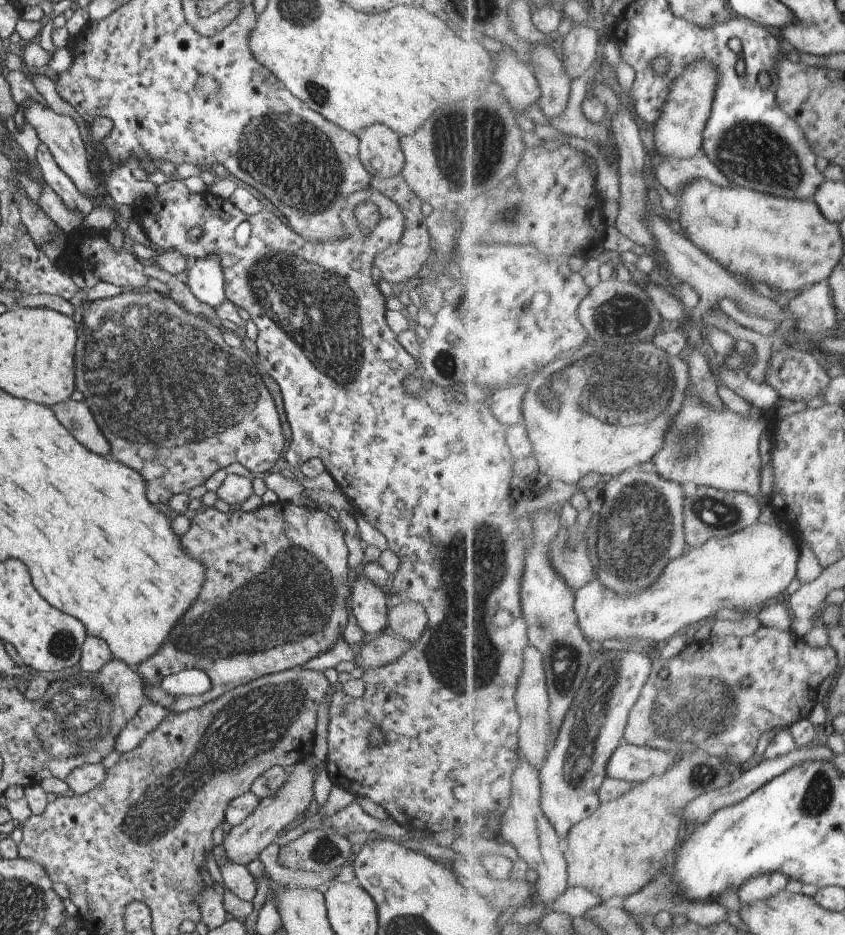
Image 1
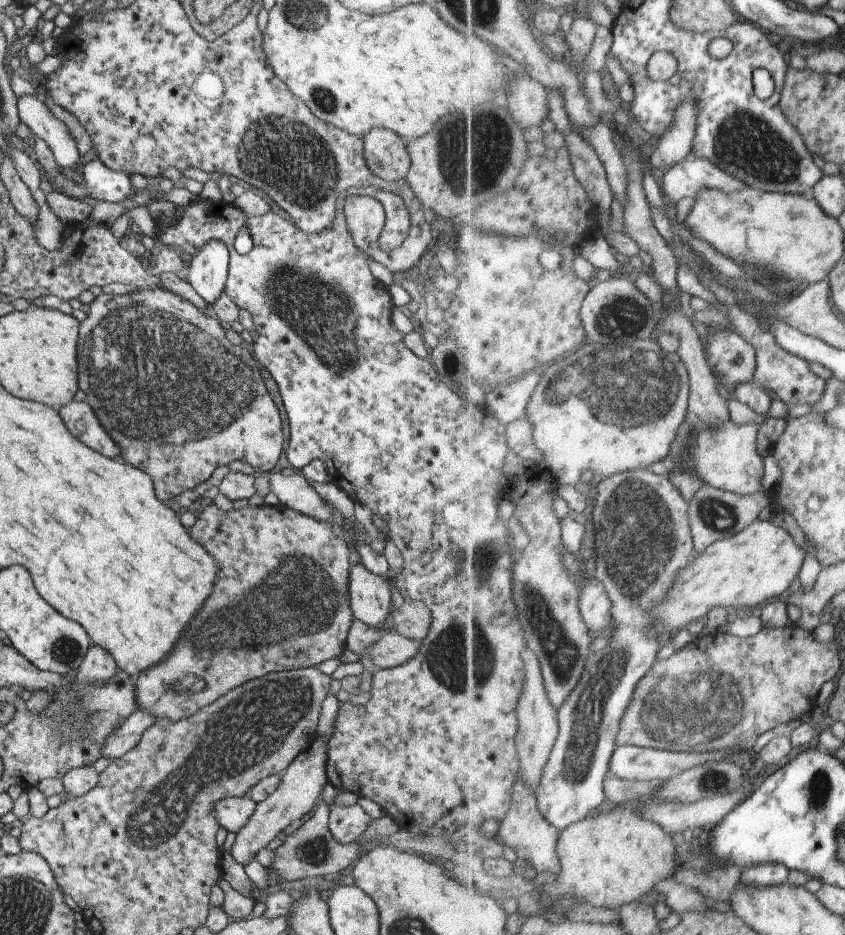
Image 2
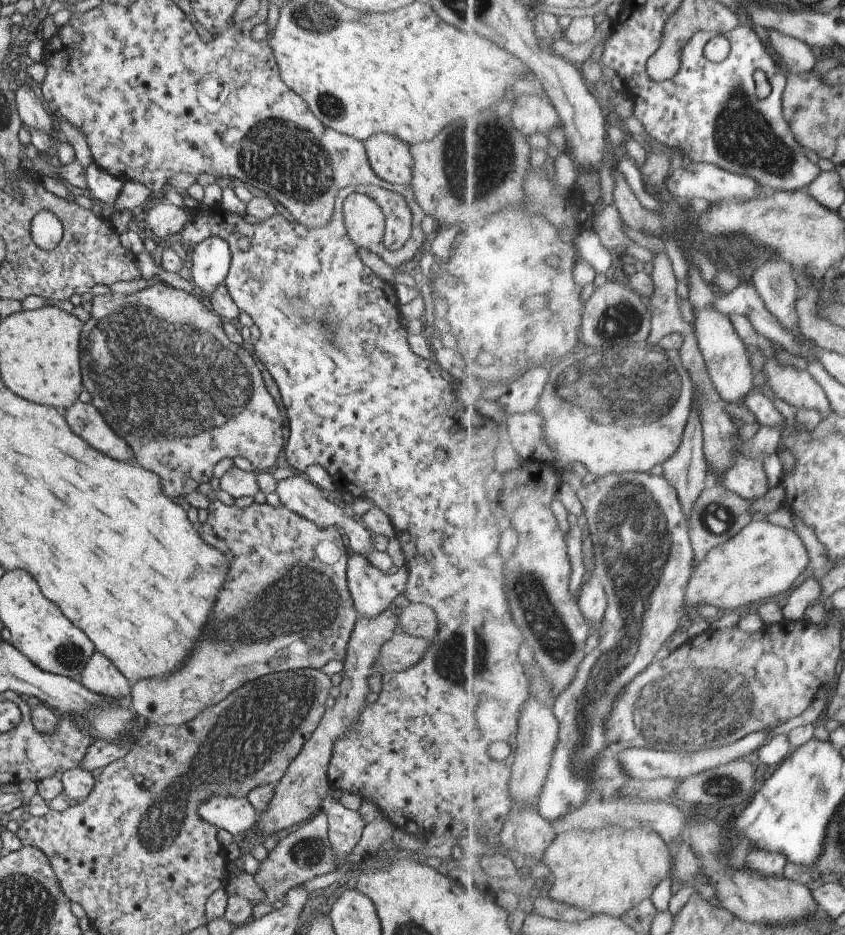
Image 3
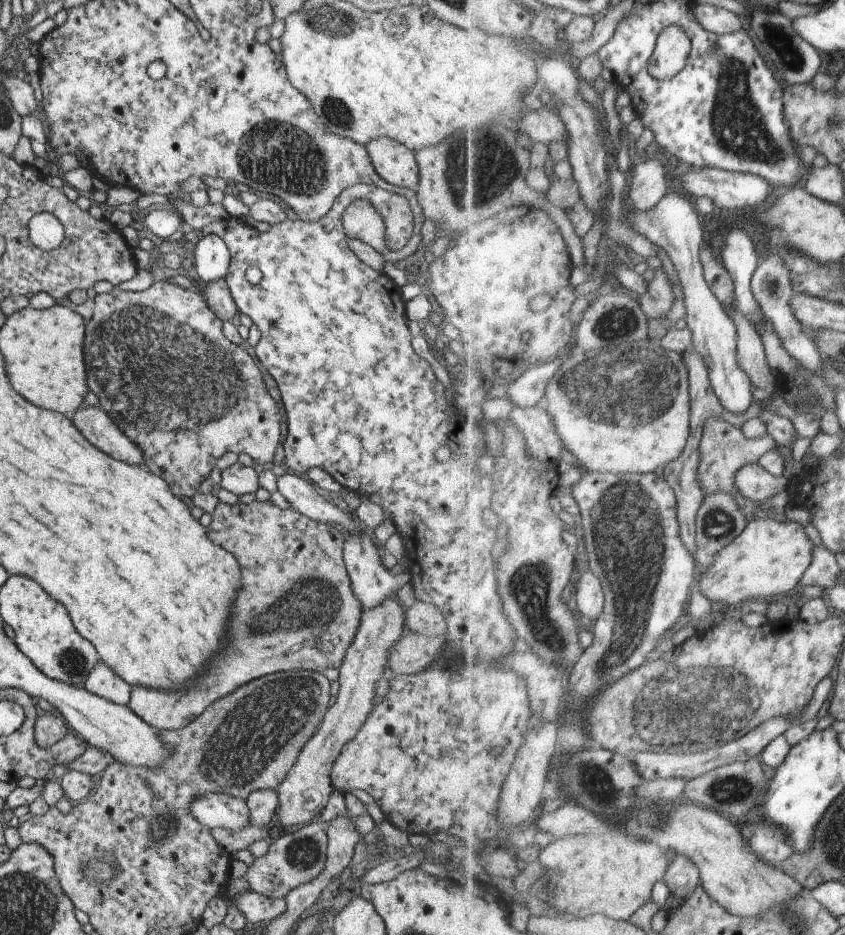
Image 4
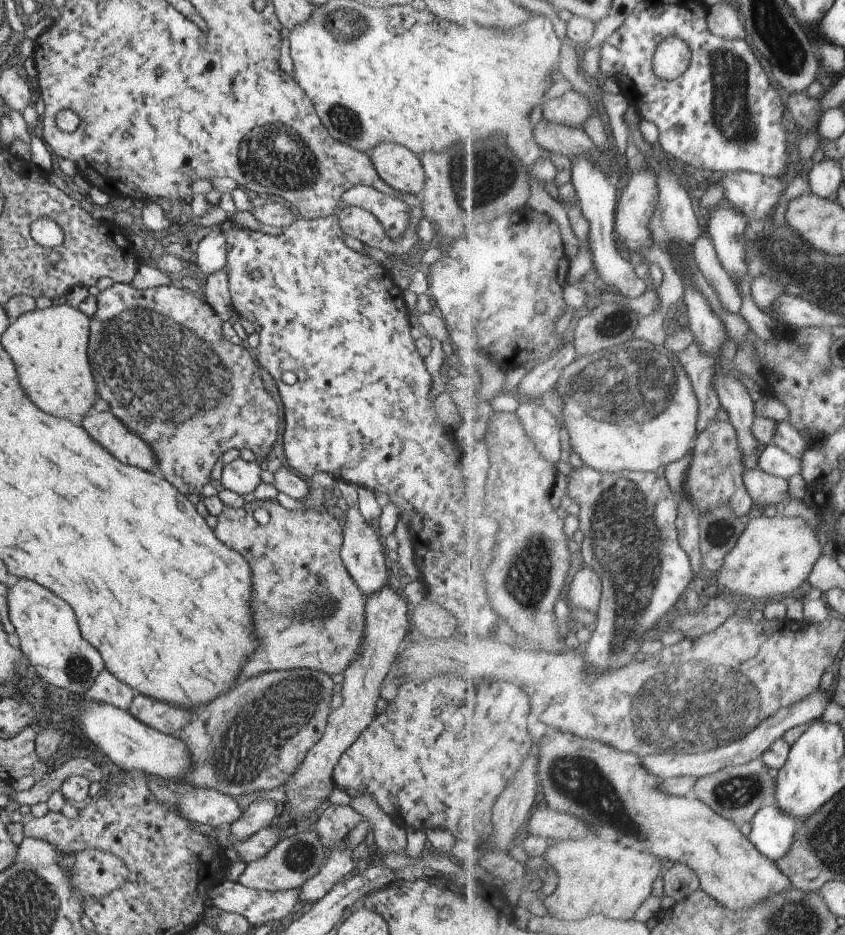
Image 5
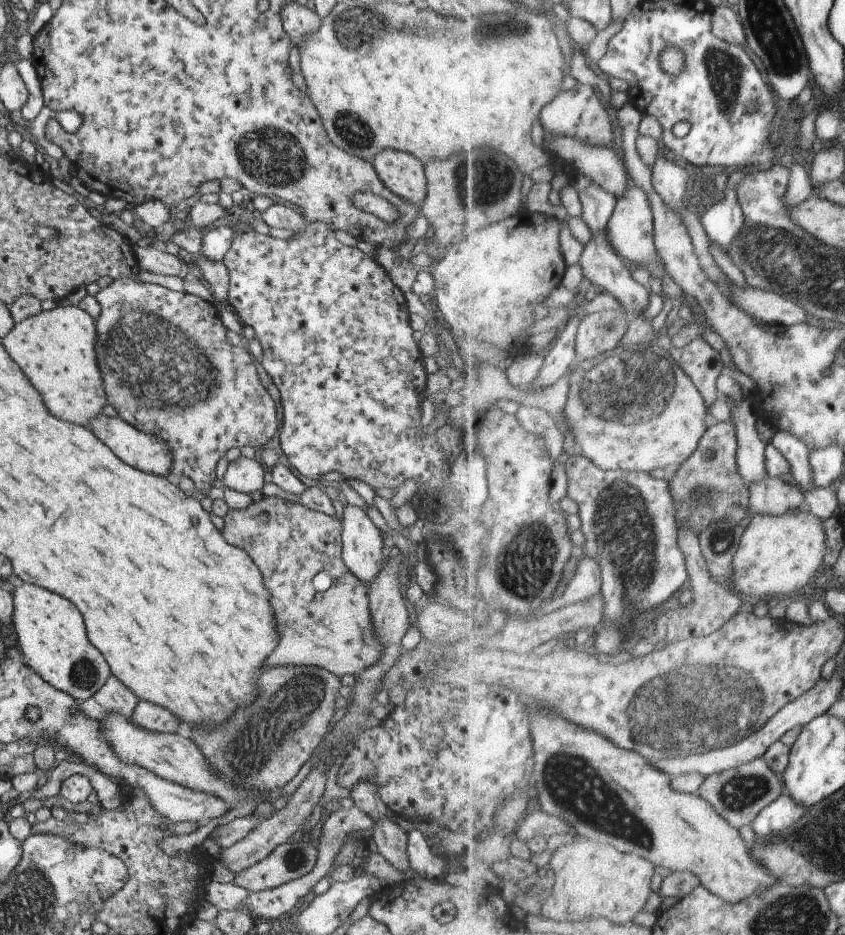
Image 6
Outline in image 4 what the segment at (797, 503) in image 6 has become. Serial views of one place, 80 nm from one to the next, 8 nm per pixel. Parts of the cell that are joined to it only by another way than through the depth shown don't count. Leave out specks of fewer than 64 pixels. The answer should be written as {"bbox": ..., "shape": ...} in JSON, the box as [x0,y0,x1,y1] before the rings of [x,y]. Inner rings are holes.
{"bbox":[735,463,789,503],"shape":[[[760,463],[741,466],[735,480],[739,494],[743,494],[747,500],[757,503],[773,498],[781,490],[786,491],[789,484],[787,478],[773,476]]]}

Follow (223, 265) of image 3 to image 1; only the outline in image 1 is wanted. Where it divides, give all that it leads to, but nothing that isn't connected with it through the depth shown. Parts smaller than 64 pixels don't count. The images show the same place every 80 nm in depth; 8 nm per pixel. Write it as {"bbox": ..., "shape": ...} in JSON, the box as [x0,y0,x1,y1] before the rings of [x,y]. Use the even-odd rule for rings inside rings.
{"bbox":[186,253,225,309],"shape":[[[211,253],[193,260],[187,270],[186,285],[199,302],[216,309],[225,299],[220,258]]]}

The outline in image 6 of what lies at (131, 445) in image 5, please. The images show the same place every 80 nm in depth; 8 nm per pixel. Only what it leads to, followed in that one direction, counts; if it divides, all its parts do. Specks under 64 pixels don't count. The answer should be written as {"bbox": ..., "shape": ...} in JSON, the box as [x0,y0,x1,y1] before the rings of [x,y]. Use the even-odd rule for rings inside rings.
{"bbox":[91,413,172,477],"shape":[[[99,413],[91,422],[91,428],[93,428],[93,434],[109,448],[113,450],[113,454],[141,470],[141,472],[149,472],[149,474],[157,474],[161,477],[170,477],[169,472],[172,465],[172,456],[170,455],[170,448],[167,443],[157,435],[150,432],[137,430],[134,426],[131,426],[128,422],[118,418],[107,417],[102,413]]]}

